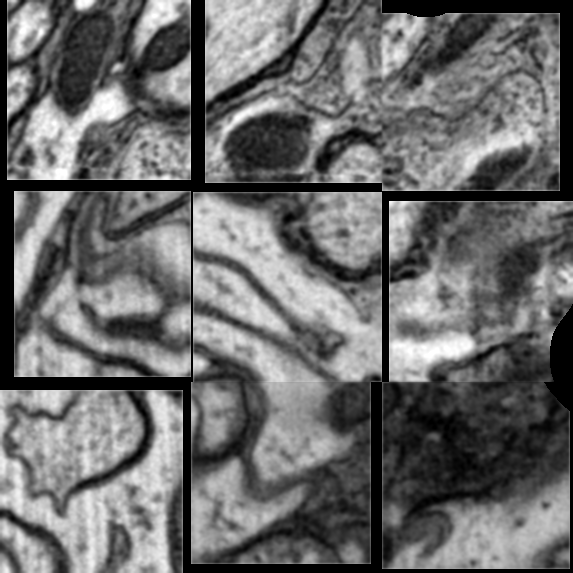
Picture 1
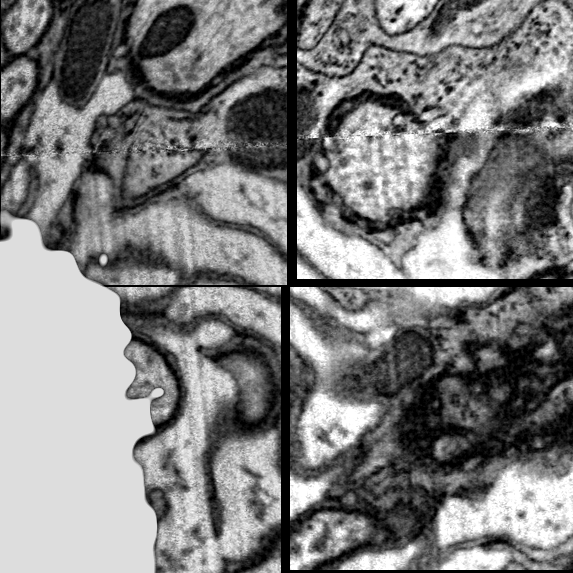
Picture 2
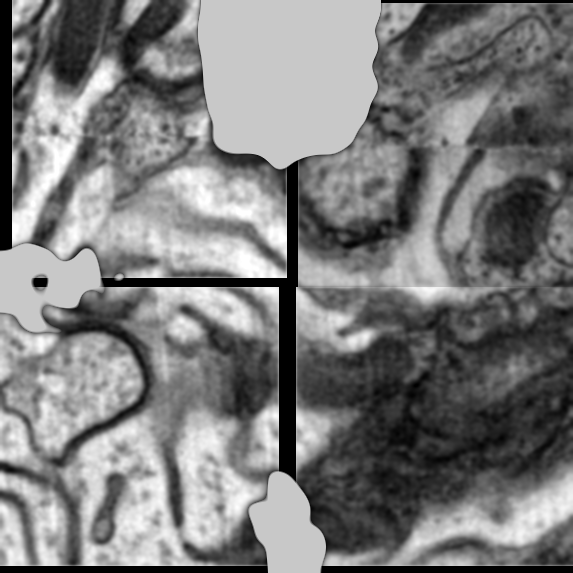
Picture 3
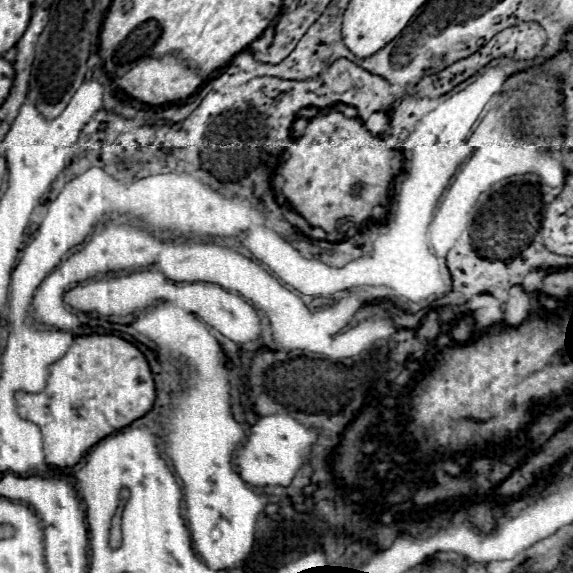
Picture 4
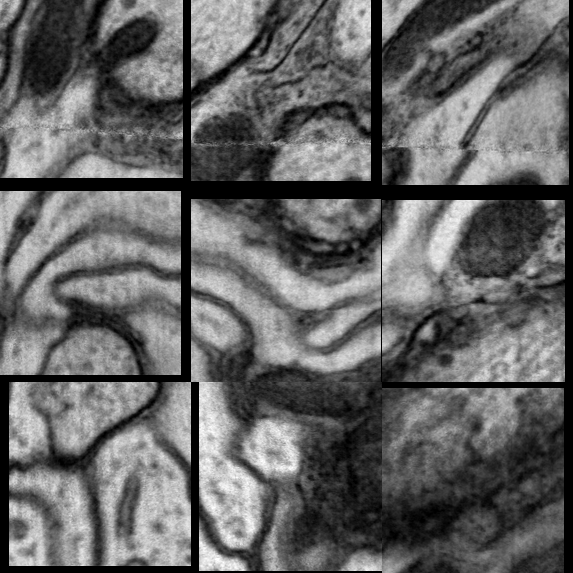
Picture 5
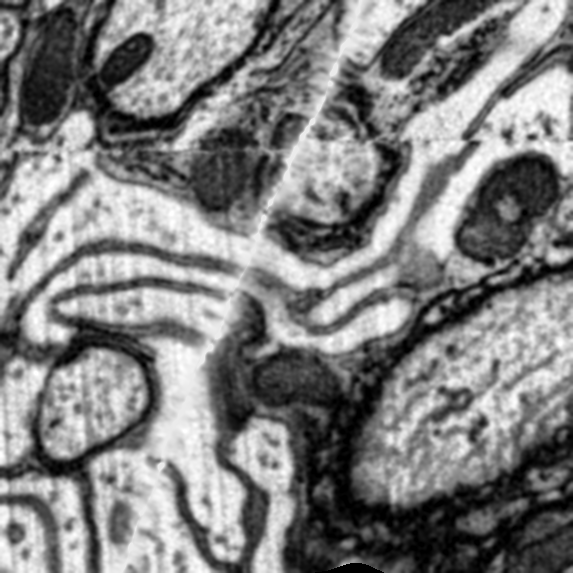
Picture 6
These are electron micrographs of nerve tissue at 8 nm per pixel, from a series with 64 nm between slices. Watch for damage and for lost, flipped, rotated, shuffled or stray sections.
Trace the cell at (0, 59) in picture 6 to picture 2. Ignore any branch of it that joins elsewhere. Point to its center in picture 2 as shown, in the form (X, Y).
(23, 25)

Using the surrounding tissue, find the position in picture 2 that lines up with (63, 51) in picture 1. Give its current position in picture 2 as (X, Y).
(67, 38)

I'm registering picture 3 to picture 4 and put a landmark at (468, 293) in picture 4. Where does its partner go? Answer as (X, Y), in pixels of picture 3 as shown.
(478, 292)

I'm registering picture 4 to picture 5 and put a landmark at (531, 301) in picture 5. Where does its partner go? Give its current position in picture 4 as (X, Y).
(533, 295)

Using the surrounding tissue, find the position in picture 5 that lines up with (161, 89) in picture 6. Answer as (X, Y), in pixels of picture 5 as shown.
(161, 79)

